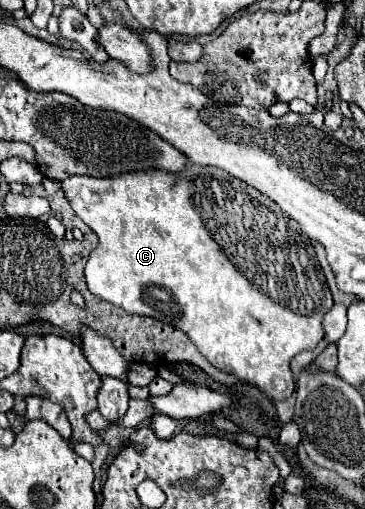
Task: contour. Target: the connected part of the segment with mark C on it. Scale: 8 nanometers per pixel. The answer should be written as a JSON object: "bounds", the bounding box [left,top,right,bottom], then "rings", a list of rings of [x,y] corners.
{"bounds":[61,163,333,401],"rings":[[[193,163],[187,165],[187,169],[179,171],[179,173],[169,173],[163,169],[145,169],[145,171],[129,171],[129,173],[117,175],[117,177],[105,177],[105,179],[73,175],[73,177],[67,177],[61,185],[63,185],[63,193],[69,199],[73,211],[99,237],[99,245],[93,249],[93,253],[89,255],[89,261],[85,265],[85,281],[87,281],[89,291],[95,297],[109,301],[109,303],[125,309],[127,313],[155,317],[159,321],[171,323],[173,327],[185,331],[213,367],[217,367],[221,371],[227,369],[235,377],[257,385],[273,401],[287,399],[293,393],[295,385],[293,385],[289,361],[301,351],[313,351],[317,347],[317,343],[323,339],[321,321],[323,321],[325,313],[333,307],[333,297],[327,287],[325,275],[323,275],[321,267],[317,265],[317,257],[315,257],[315,249],[313,249],[311,241],[307,239],[307,235],[303,235],[299,231],[299,225],[291,217],[283,215],[283,211],[271,199],[267,199],[255,187],[249,187],[241,179],[235,179],[233,175],[229,175],[221,169],[201,167],[201,165],[193,165]]]}

